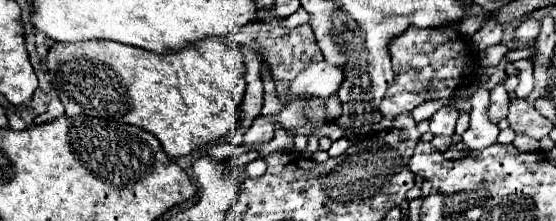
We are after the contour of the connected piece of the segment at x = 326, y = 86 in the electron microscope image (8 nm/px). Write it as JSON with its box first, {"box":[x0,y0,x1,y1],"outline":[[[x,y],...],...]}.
{"box":[287,62,345,98],"outline":[[[313,62],[307,70],[303,70],[287,88],[287,98],[295,96],[319,96],[327,98],[335,94],[345,80],[345,72],[341,66],[323,62]]]}

